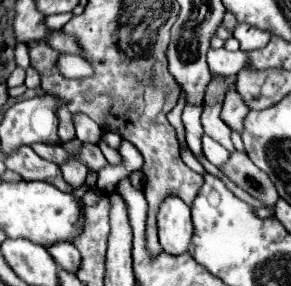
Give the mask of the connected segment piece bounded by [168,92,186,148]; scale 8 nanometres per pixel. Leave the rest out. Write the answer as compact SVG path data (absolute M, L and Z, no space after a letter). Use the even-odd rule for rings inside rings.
M182 92L182 96L180 96L180 100L178 100L178 106L168 114L168 122L174 126L180 146L186 148L186 140L184 140L184 124L182 124L182 118L180 118L180 116L182 116L182 110L184 110L184 92Z

